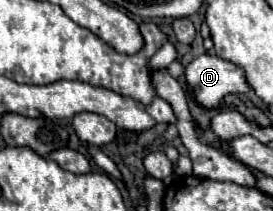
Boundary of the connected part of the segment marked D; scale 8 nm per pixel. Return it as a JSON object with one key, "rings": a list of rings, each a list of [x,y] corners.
{"rings":[[[203,53],[203,55],[195,57],[185,67],[185,79],[187,79],[189,89],[193,91],[195,101],[199,105],[203,105],[205,109],[215,109],[227,93],[247,93],[249,91],[247,81],[243,79],[243,69],[241,67],[235,67],[229,61],[223,61],[221,57],[217,57],[213,53]]]}

